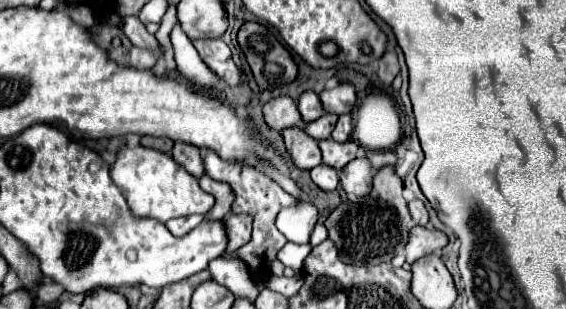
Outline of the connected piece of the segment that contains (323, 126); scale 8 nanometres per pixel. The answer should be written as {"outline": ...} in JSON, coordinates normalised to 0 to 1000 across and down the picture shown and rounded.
{"outline":[[[571,369],[571,375],[560,382],[557,395],[546,395],[542,414],[539,414],[539,427],[542,427],[549,447],[557,447],[557,453],[581,447],[585,427],[588,427],[588,414],[592,414],[592,401],[595,401],[595,382],[599,382],[599,375],[592,375],[592,369]]]}

